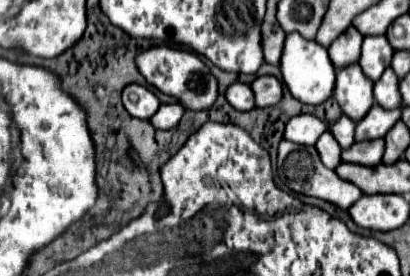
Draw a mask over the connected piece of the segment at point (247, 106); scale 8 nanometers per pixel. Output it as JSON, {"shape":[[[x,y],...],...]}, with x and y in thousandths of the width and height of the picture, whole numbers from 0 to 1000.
{"shape":[[[595,301],[561,308],[551,330],[551,359],[580,402],[610,402],[624,388],[620,380],[620,330],[610,322],[610,308],[595,308]]]}

